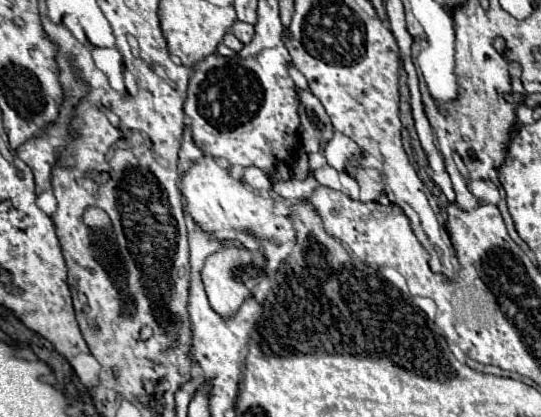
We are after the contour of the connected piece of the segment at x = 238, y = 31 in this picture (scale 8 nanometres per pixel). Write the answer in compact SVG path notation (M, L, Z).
M236 22L234 28L232 28L232 34L242 42L242 44L248 44L252 38L254 38L254 28L246 22Z

